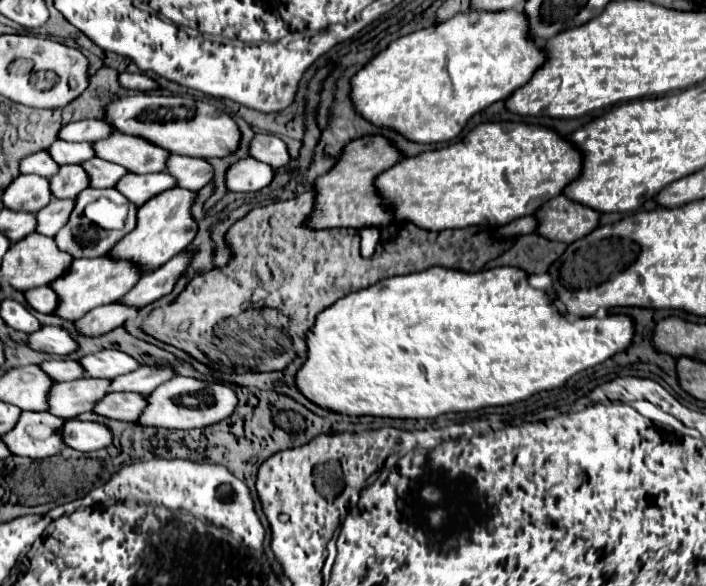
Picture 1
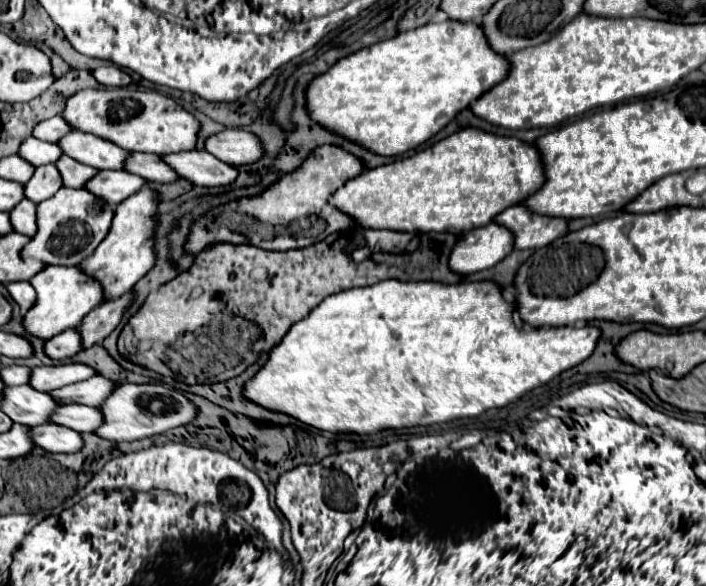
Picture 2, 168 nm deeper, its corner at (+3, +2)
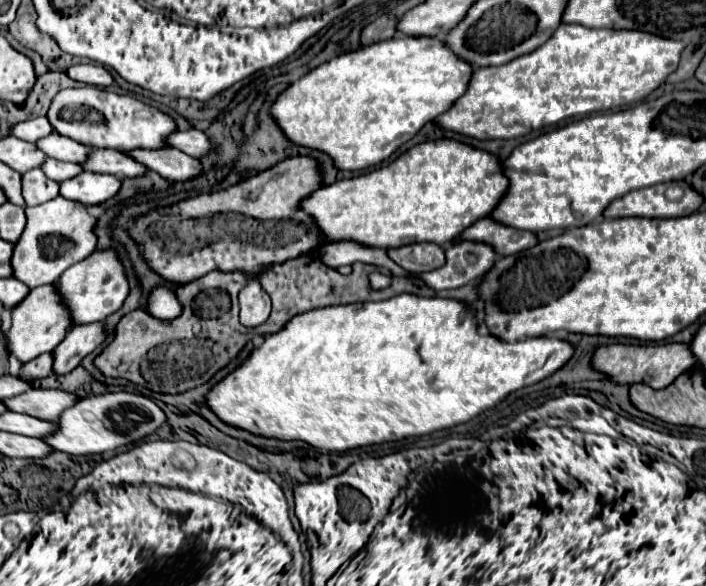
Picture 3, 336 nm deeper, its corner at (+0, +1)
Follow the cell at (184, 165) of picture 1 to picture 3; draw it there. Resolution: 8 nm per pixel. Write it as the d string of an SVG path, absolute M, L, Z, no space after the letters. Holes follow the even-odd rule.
M96 149L96 153L92 153L92 161L88 161L84 169L98 171L98 173L110 173L120 179L144 177L148 173L146 165L142 165L134 157L120 153L116 149ZM100 165L102 165L102 171L100 171Z

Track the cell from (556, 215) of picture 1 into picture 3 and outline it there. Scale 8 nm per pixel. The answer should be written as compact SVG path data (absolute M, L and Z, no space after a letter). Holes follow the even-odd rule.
M484 217L484 219L476 221L460 237L462 239L470 239L470 241L488 243L502 257L504 255L512 255L512 253L520 253L520 251L530 249L532 245L538 243L536 233L508 227L508 225L504 225L504 223L500 223L500 221L492 219L492 217Z

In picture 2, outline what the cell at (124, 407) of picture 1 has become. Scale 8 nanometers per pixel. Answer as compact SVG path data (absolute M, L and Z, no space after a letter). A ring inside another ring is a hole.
M69 404L69 406L61 406L61 410L53 412L51 424L69 426L69 428L85 434L85 432L93 432L97 426L101 426L101 412L93 406Z

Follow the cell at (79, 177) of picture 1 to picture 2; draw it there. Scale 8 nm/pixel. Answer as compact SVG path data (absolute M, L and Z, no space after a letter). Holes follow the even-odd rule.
M53 164L35 168L35 174L25 184L25 198L41 202L51 198L61 188L61 176Z

